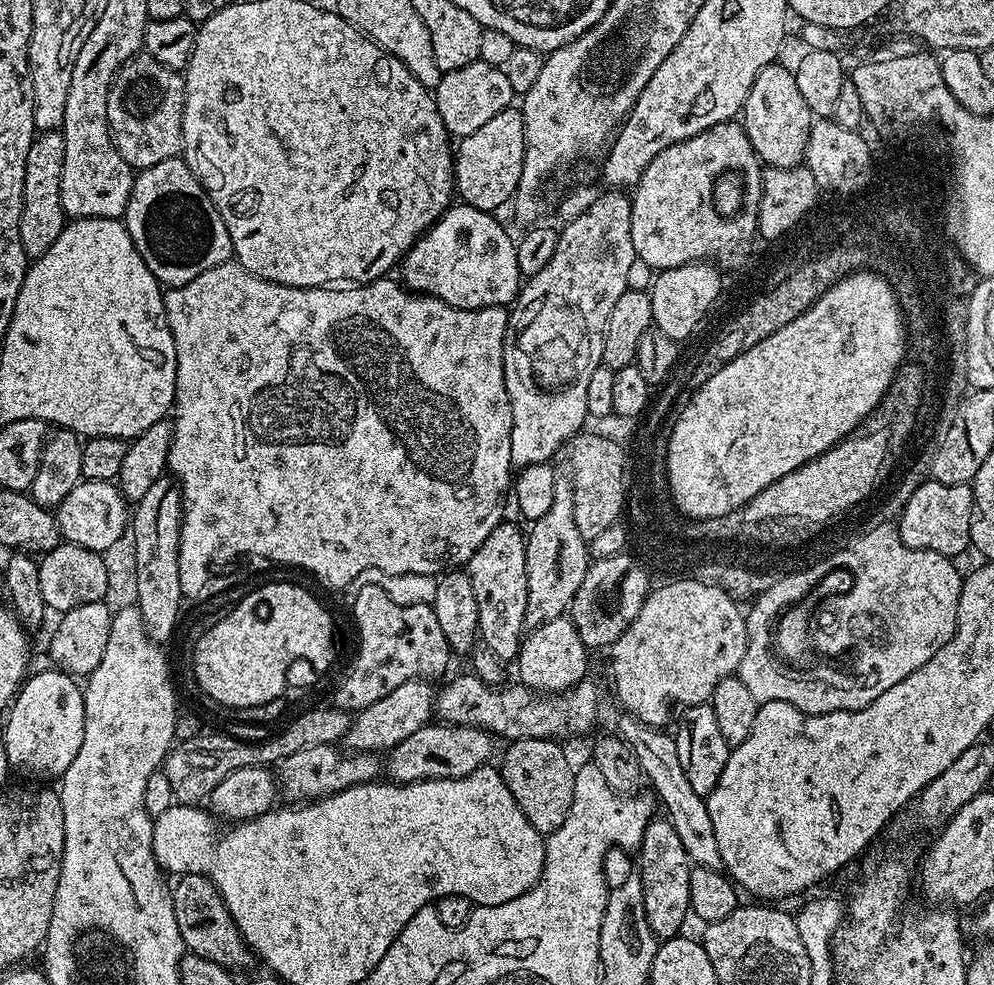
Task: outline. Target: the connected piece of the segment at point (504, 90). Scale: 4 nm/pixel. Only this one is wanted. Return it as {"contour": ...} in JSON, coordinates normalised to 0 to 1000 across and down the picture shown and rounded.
{"contour":[[[484,60],[473,63],[473,67],[465,67],[465,71],[446,74],[437,96],[441,116],[445,116],[445,124],[455,140],[477,136],[477,132],[489,128],[489,124],[497,120],[497,116],[505,116],[505,112],[513,109],[517,102],[513,79],[509,79],[507,70],[493,67]]]}

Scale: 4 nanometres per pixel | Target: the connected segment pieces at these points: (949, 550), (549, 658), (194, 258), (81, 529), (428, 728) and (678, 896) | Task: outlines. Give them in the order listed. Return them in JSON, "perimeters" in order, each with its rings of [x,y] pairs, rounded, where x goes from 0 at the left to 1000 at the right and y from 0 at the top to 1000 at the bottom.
{"perimeters":[[[[935,485],[915,502],[915,510],[911,510],[903,525],[903,539],[911,554],[963,566],[975,559],[979,519],[977,491],[949,491]]],[[[566,624],[534,639],[526,647],[517,677],[523,681],[522,693],[528,694],[531,698],[538,698],[540,703],[554,705],[567,703],[589,689],[592,666],[593,659],[589,658],[577,631],[570,624]]],[[[172,158],[136,176],[133,200],[125,214],[123,226],[129,232],[139,258],[143,258],[143,266],[151,270],[151,278],[155,278],[155,282],[169,292],[183,290],[199,282],[199,278],[207,278],[207,274],[215,274],[215,270],[225,268],[235,260],[231,238],[227,234],[227,225],[223,225],[223,217],[219,217],[208,193],[181,158]]],[[[81,486],[79,491],[62,506],[62,510],[55,516],[54,523],[60,535],[61,545],[69,552],[77,552],[87,558],[95,558],[102,562],[109,562],[109,559],[120,550],[126,547],[131,536],[131,512],[125,507],[120,494],[112,487],[87,487]]],[[[432,733],[426,735],[412,749],[404,749],[398,759],[393,760],[388,768],[388,788],[394,794],[414,796],[418,792],[456,792],[465,790],[477,782],[488,779],[495,768],[496,748],[490,743],[477,737],[461,737],[460,735],[448,735],[446,733]]],[[[657,830],[650,841],[650,847],[646,849],[646,855],[642,862],[642,884],[648,901],[648,915],[650,916],[650,934],[654,936],[654,944],[665,955],[673,954],[676,950],[685,949],[688,933],[694,930],[694,887],[697,878],[692,872],[690,862],[678,844],[678,839],[670,830]]]]}

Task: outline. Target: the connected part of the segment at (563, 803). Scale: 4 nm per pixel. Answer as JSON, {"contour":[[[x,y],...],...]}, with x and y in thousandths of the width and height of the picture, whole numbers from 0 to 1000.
{"contour":[[[545,749],[516,751],[501,775],[503,788],[509,794],[513,806],[517,806],[517,814],[521,814],[533,839],[545,847],[561,843],[561,839],[569,835],[569,826],[573,826],[573,814],[577,814],[577,776],[571,773],[563,755],[566,754]]]}

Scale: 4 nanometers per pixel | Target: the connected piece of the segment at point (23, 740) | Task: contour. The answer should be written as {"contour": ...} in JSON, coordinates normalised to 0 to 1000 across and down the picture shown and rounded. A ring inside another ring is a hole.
{"contour":[[[49,678],[32,687],[21,695],[11,717],[10,725],[4,739],[2,753],[6,757],[6,765],[9,777],[16,783],[22,782],[30,786],[42,788],[62,788],[69,780],[70,774],[82,757],[82,749],[86,745],[86,717],[85,705],[81,695],[71,683],[61,682],[57,678]]]}

